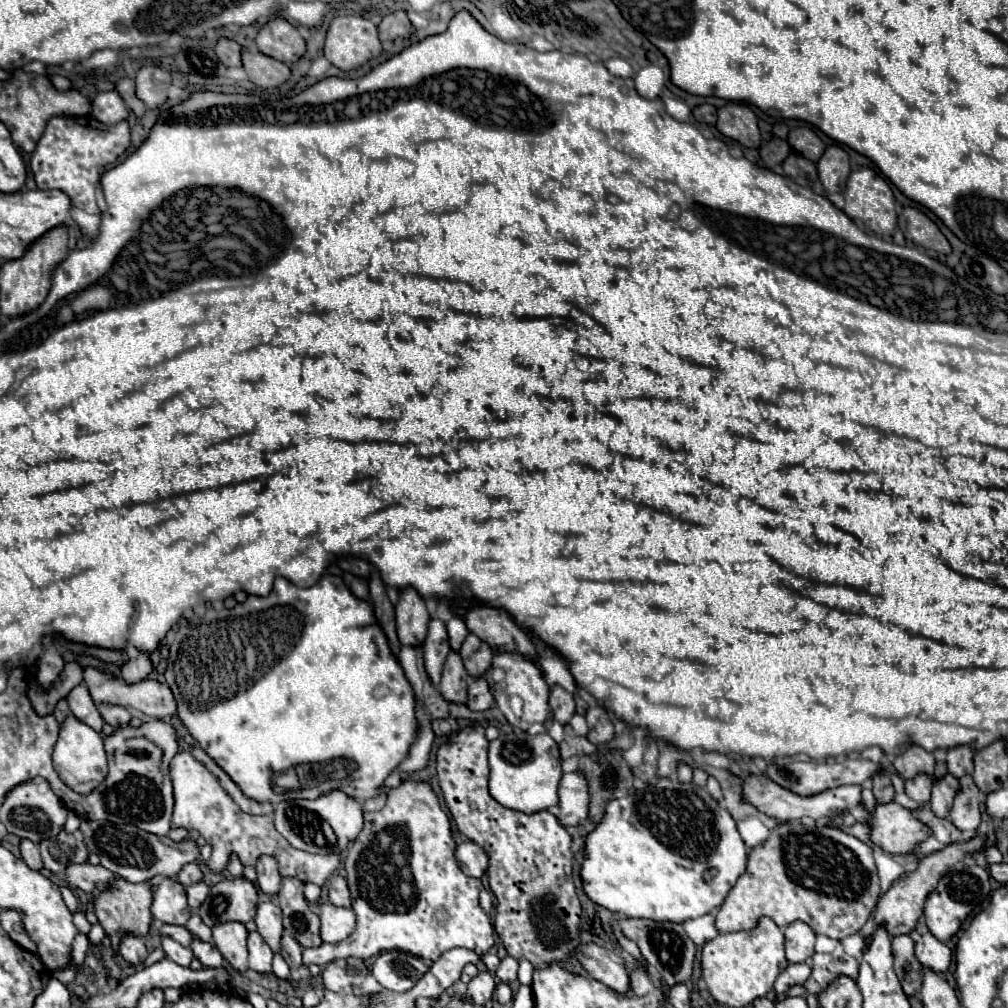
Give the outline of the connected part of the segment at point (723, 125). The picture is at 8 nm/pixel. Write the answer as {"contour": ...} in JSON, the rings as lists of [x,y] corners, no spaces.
{"contour":[[[727,103],[725,107],[721,107],[719,119],[717,119],[717,129],[725,137],[729,137],[745,147],[757,149],[761,145],[757,117],[753,115],[753,111],[747,105]]]}

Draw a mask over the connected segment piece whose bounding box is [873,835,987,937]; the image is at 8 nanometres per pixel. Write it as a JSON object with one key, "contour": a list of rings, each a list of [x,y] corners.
{"contour":[[[975,835],[975,837],[971,837],[971,839],[965,841],[965,843],[951,843],[951,845],[943,847],[941,851],[937,851],[937,853],[933,853],[933,855],[921,859],[915,871],[905,871],[905,873],[891,885],[891,889],[889,889],[887,893],[883,893],[883,897],[879,899],[877,909],[875,909],[875,917],[873,917],[875,927],[885,925],[889,937],[909,935],[909,933],[915,929],[915,925],[917,925],[917,921],[919,921],[919,917],[921,917],[921,913],[923,913],[923,903],[925,903],[927,895],[937,887],[937,881],[947,873],[949,867],[957,865],[957,863],[959,863],[961,859],[965,859],[967,855],[973,855],[973,853],[981,851],[981,849],[985,847],[985,843],[987,843],[987,837],[983,837],[983,835]]]}

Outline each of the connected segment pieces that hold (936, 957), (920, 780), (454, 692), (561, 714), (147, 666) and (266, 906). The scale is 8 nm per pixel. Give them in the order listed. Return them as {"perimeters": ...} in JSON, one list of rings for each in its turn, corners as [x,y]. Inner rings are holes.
{"perimeters":[[[[925,933],[921,941],[915,945],[915,955],[923,967],[929,967],[937,973],[943,973],[951,965],[951,949],[937,941],[931,933]]],[[[917,775],[917,779],[905,781],[905,795],[917,803],[929,803],[933,787],[933,777]]],[[[449,653],[445,667],[443,667],[443,677],[439,683],[439,691],[445,701],[465,705],[467,703],[467,685],[471,683],[459,653]]],[[[551,687],[549,705],[551,705],[553,717],[555,717],[561,725],[569,725],[573,713],[575,713],[575,701],[573,701],[573,695],[567,693],[567,691],[561,689],[561,687]]],[[[139,653],[135,661],[127,661],[127,665],[123,665],[121,675],[123,675],[123,681],[127,685],[133,685],[133,683],[143,681],[151,673],[151,669],[153,669],[153,665],[151,665],[149,655],[147,653]]],[[[263,901],[257,905],[257,915],[255,915],[255,925],[257,933],[263,937],[263,941],[279,953],[281,945],[281,935],[283,935],[283,925],[281,925],[281,909],[273,905],[271,901]]]]}

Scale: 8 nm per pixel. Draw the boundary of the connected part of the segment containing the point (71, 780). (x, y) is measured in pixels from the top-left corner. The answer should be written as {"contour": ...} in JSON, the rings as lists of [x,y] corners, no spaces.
{"contour":[[[69,715],[61,727],[59,741],[55,745],[53,767],[57,769],[59,777],[67,783],[67,787],[71,787],[77,793],[91,793],[107,777],[107,757],[103,749],[103,737],[95,733],[91,727],[85,727],[85,723],[77,723],[77,719]]]}

